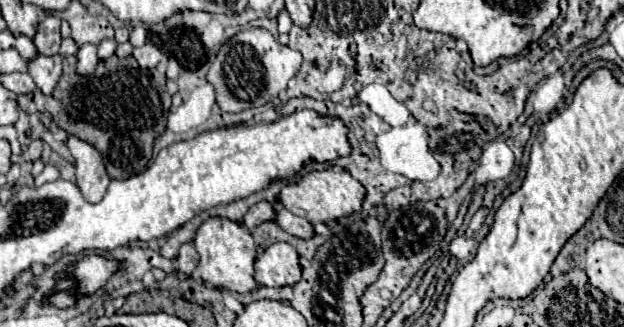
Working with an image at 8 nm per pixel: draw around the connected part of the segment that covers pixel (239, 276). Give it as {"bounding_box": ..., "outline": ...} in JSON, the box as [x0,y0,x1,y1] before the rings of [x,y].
{"bounding_box":[194,218,258,294],"outline":[[[208,218],[198,228],[194,246],[200,254],[200,264],[198,264],[196,272],[212,288],[224,288],[224,290],[232,290],[238,294],[248,294],[258,288],[258,284],[254,280],[256,246],[254,246],[254,238],[246,230],[246,226],[236,224],[228,218]]]}

